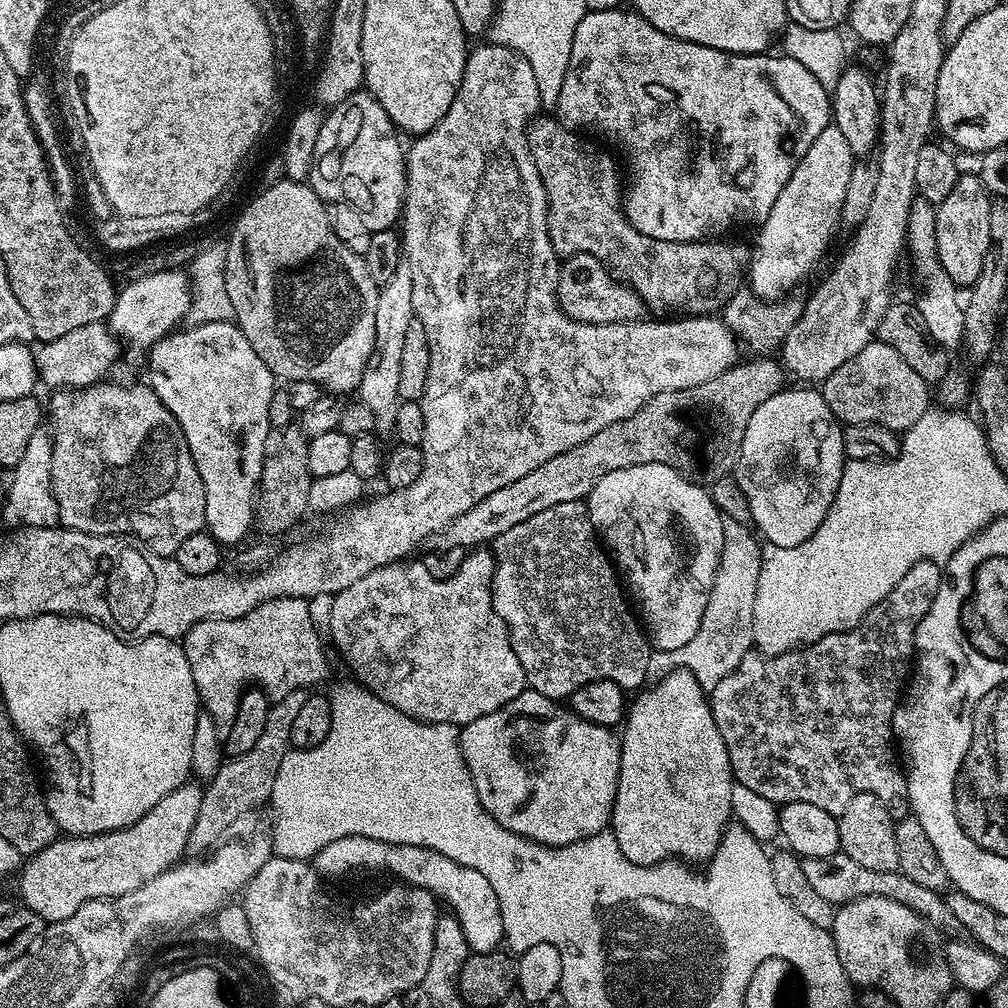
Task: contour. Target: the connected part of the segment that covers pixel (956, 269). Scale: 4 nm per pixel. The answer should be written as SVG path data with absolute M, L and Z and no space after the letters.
M961 173L950 194L935 209L935 250L939 264L960 288L970 288L977 280L990 243L991 193L975 173Z

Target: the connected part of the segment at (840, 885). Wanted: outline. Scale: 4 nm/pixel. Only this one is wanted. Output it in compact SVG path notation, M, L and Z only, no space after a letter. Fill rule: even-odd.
M841 851L830 854L826 858L805 856L801 859L800 865L802 871L806 873L806 879L810 881L810 887L814 889L814 894L818 894L818 898L826 898L826 902L834 906L849 904L858 898L870 898L871 896L890 898L894 902L902 902L902 906L910 906L910 910L917 912L941 933L947 934L947 932L957 931L960 928L958 918L950 914L948 903L941 893L926 890L926 886L918 886L918 882L910 882L910 878L906 878L899 870L894 872L869 870L867 866L854 862L854 858L850 858Z

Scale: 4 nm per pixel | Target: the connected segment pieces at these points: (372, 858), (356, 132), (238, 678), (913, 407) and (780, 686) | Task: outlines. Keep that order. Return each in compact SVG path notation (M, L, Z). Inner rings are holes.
M351 836L350 838L338 838L338 842L330 842L322 846L322 850L314 857L314 867L321 877L344 876L347 872L352 872L355 868L369 868L372 872L389 872L396 876L397 881L411 884L414 888L425 888L432 893L437 901L445 900L449 904L451 915L458 918L462 928L462 934L466 936L466 942L472 952L495 952L504 944L504 931L502 930L502 910L498 898L494 894L494 889L478 870L470 870L470 866L462 866L444 854L438 854L429 848L422 846L406 846L405 844L391 844L390 842L378 842L374 838L362 838L361 836Z
M361 90L350 94L342 102L331 105L330 111L324 116L322 130L318 130L318 142L314 146L312 159L312 175L310 185L320 199L334 203L345 203L354 208L355 213L362 218L362 225L369 233L381 232L401 219L404 206L404 187L406 187L406 174L404 173L405 145L400 145L401 137L392 120L382 110L382 106L372 97L371 92Z
M302 596L263 600L242 618L195 624L182 638L182 647L190 674L194 674L200 707L214 720L221 738L230 734L240 696L249 686L261 689L276 703L294 691L322 683L328 676L328 652L320 640L321 633L310 622L308 600Z
M877 339L862 346L850 362L842 362L834 374L827 376L822 381L822 391L825 402L841 425L881 424L897 434L907 432L930 407L930 385L911 366L902 362L894 346L886 346Z
M919 560L906 570L902 582L878 606L874 606L853 626L849 632L830 633L820 640L803 647L796 647L789 652L779 653L776 656L763 655L752 650L744 656L734 671L722 678L720 682L710 690L710 703L714 722L718 722L718 734L722 734L722 742L726 742L726 750L730 754L730 766L735 783L754 790L754 794L762 794L762 798L770 798L778 806L790 802L810 802L810 806L822 806L826 814L840 817L850 806L850 798L854 794L869 792L874 794L886 806L886 810L892 815L893 820L904 820L910 814L908 802L908 778L901 761L898 759L898 748L894 743L892 734L892 719L898 707L898 701L902 696L902 689L910 676L910 669L914 664L914 649L916 647L916 627L922 622L922 618L930 610L934 602L934 594L938 594L938 586L942 579L942 568L935 560Z

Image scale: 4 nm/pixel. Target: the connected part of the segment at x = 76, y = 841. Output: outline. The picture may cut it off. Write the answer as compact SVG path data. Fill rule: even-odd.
M189 782L176 792L166 794L166 798L162 798L162 802L154 806L154 810L150 810L128 828L103 832L97 836L68 836L56 839L50 846L46 846L46 850L42 850L37 856L27 857L19 865L18 875L15 877L16 888L20 891L19 903L41 916L48 924L57 924L70 918L70 914L74 914L74 910L78 910L86 902L113 900L115 896L138 890L138 886L146 886L146 882L167 872L185 855L194 822L198 822L203 797L204 788L199 783Z

